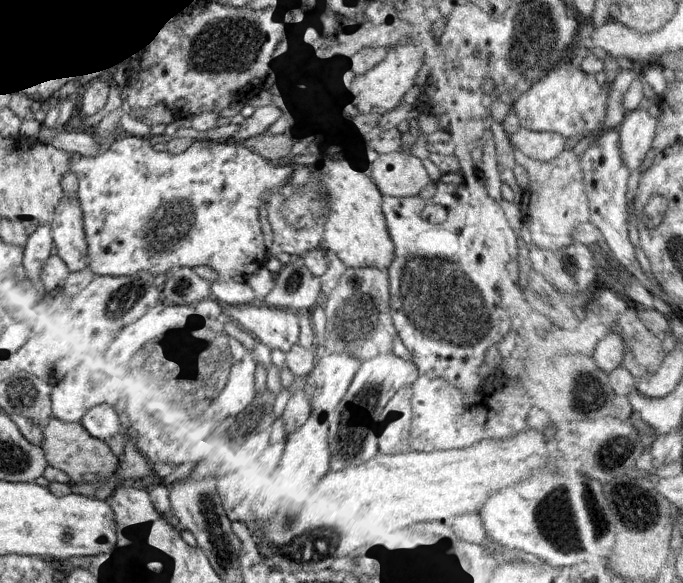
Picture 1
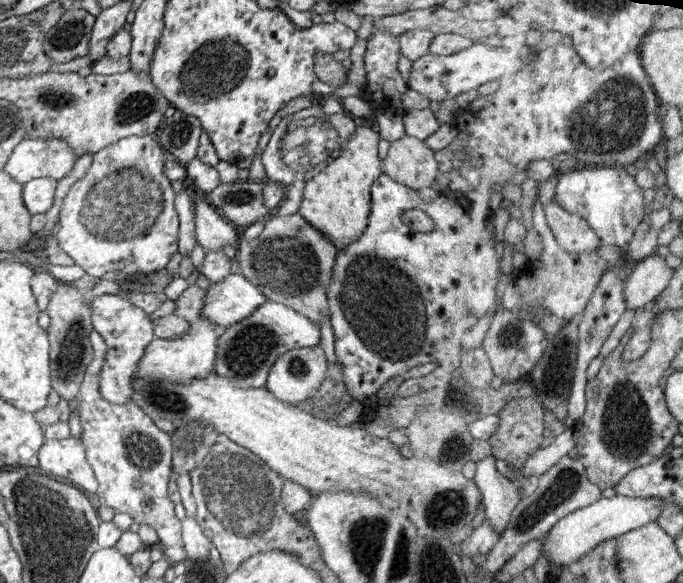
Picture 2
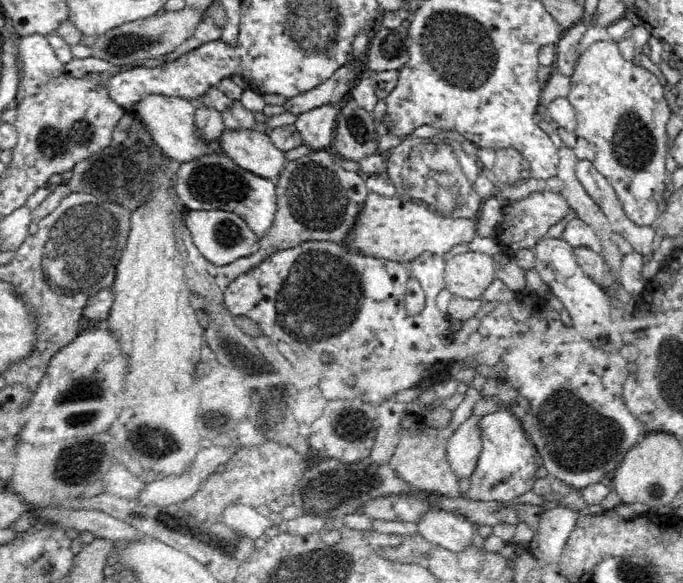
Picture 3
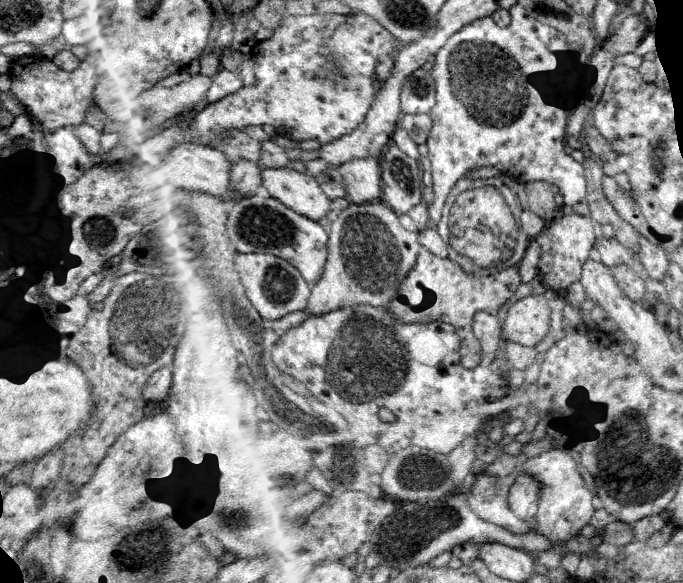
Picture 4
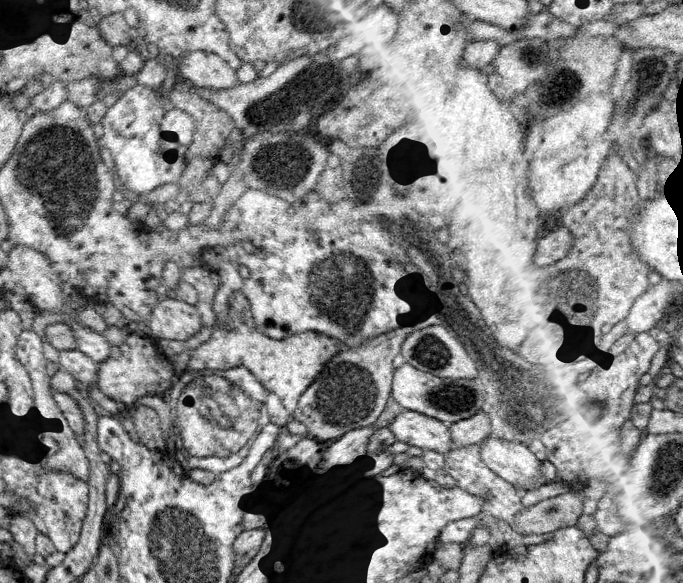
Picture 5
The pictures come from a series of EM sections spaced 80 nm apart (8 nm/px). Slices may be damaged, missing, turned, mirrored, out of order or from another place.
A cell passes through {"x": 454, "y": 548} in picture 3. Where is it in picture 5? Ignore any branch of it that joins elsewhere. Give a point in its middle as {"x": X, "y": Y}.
{"x": 207, "y": 67}

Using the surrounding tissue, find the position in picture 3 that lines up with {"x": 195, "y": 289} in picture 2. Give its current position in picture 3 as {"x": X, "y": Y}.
{"x": 260, "y": 124}

